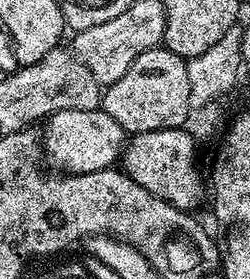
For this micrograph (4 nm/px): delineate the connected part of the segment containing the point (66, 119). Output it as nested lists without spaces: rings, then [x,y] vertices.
[[[64,109],[56,111],[45,120],[44,155],[55,163],[55,168],[66,173],[96,173],[113,168],[122,158],[122,152],[128,142],[128,132],[108,113],[101,109]]]

